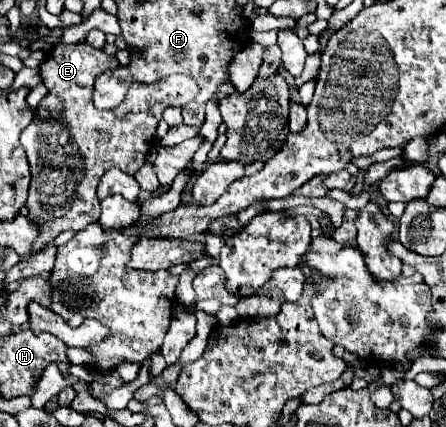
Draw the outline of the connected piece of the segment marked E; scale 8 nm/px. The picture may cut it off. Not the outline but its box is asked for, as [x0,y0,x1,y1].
[20,41,198,251]

